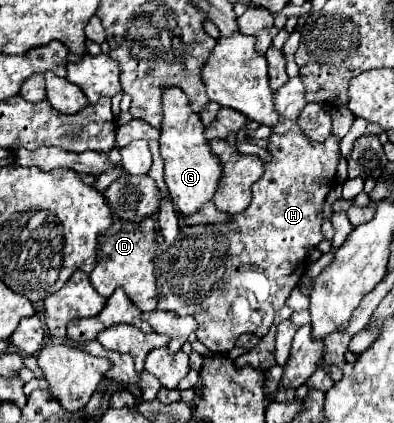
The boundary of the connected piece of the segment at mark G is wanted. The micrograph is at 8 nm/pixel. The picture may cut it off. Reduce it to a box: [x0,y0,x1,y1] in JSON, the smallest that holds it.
[160,88,220,216]

